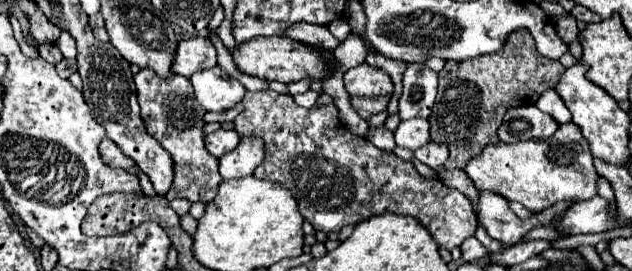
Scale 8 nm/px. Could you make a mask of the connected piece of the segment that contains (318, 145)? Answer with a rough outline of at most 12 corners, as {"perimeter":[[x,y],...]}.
{"perimeter":[[243,97],[257,179],[317,231],[421,219],[439,247],[475,235],[469,199],[377,149],[333,105]]}

